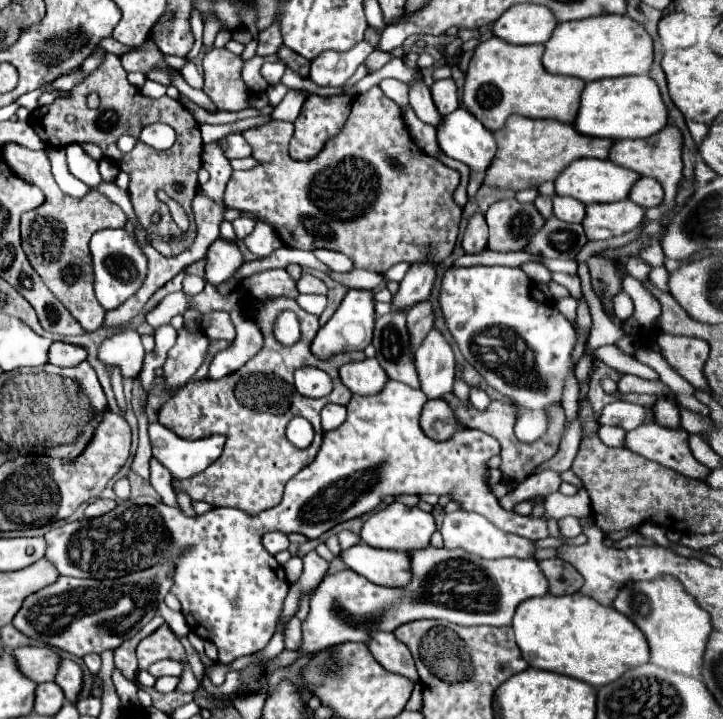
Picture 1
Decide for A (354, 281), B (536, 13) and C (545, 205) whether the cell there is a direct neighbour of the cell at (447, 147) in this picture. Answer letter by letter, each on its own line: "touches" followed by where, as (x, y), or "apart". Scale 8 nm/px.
A: apart
B: apart
C: apart

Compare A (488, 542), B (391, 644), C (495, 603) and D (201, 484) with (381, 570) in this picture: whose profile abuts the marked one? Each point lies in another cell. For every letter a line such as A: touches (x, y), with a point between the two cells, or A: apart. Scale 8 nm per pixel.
A: apart
B: apart
C: touches (385, 585)
D: apart

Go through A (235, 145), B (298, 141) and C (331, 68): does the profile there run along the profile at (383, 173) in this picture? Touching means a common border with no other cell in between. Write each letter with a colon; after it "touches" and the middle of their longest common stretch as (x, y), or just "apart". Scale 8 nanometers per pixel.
A: touches (247, 143)
B: touches (324, 143)
C: apart

